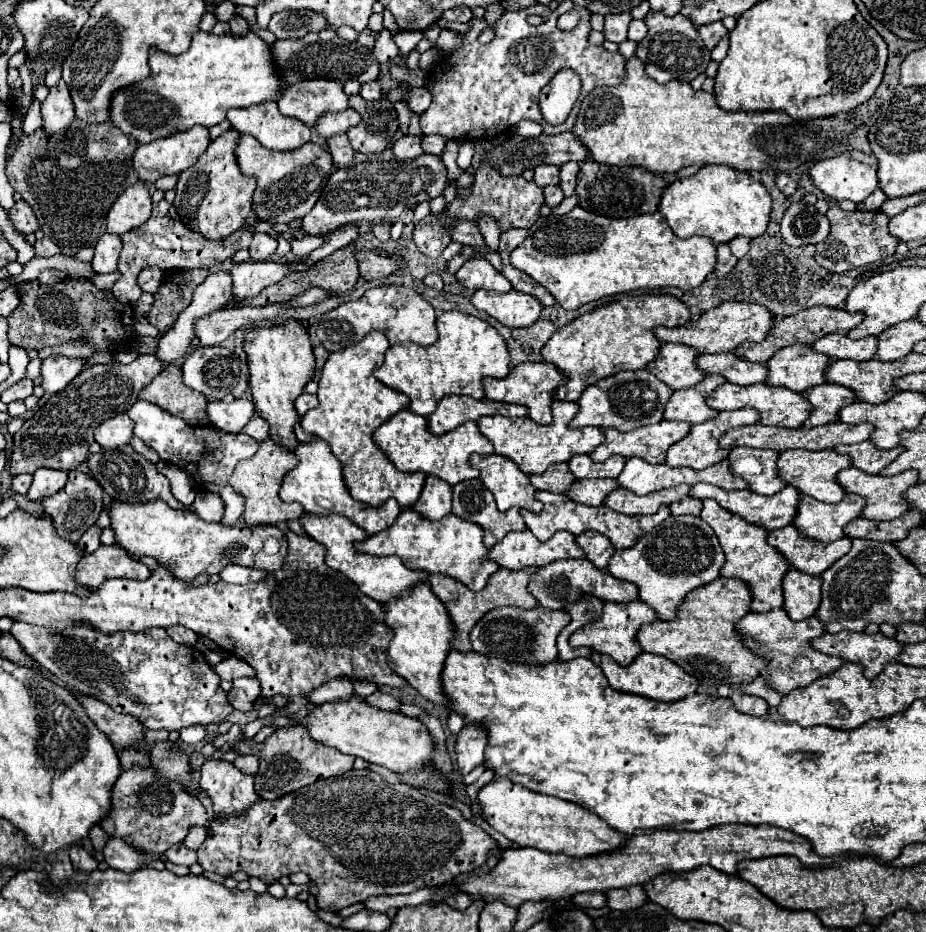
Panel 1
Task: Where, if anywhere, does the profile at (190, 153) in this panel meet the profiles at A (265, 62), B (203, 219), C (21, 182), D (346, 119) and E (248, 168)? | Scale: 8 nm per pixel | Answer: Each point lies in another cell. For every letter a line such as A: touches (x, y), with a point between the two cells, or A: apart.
A: touches (175, 133)
B: touches (197, 160)
C: touches (132, 163)
D: apart
E: apart

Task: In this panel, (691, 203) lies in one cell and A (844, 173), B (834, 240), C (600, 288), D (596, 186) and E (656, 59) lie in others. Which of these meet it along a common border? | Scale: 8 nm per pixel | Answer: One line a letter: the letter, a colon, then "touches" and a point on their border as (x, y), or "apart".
A: apart
B: apart
C: touches (682, 237)
D: touches (661, 196)
E: apart

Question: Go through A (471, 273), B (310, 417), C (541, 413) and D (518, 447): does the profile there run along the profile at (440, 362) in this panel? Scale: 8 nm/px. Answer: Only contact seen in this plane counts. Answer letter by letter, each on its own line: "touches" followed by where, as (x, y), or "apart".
A: apart
B: touches (388, 385)
C: touches (492, 377)
D: apart

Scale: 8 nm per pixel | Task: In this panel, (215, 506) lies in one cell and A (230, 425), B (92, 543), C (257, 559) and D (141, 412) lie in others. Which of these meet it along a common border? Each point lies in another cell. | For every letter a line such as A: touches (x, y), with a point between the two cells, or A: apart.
A: apart
B: apart
C: touches (203, 519)
D: touches (219, 497)

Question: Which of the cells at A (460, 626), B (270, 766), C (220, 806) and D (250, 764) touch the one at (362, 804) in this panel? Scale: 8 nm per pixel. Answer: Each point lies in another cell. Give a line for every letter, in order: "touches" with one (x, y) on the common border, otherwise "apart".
A: apart
B: touches (305, 786)
C: touches (240, 815)
D: apart

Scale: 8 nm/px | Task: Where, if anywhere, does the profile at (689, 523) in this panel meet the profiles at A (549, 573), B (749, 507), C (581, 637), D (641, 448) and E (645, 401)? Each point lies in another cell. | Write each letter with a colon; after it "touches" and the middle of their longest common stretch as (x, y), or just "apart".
A: touches (624, 581)
B: apart
C: touches (649, 607)
D: apart
E: apart

